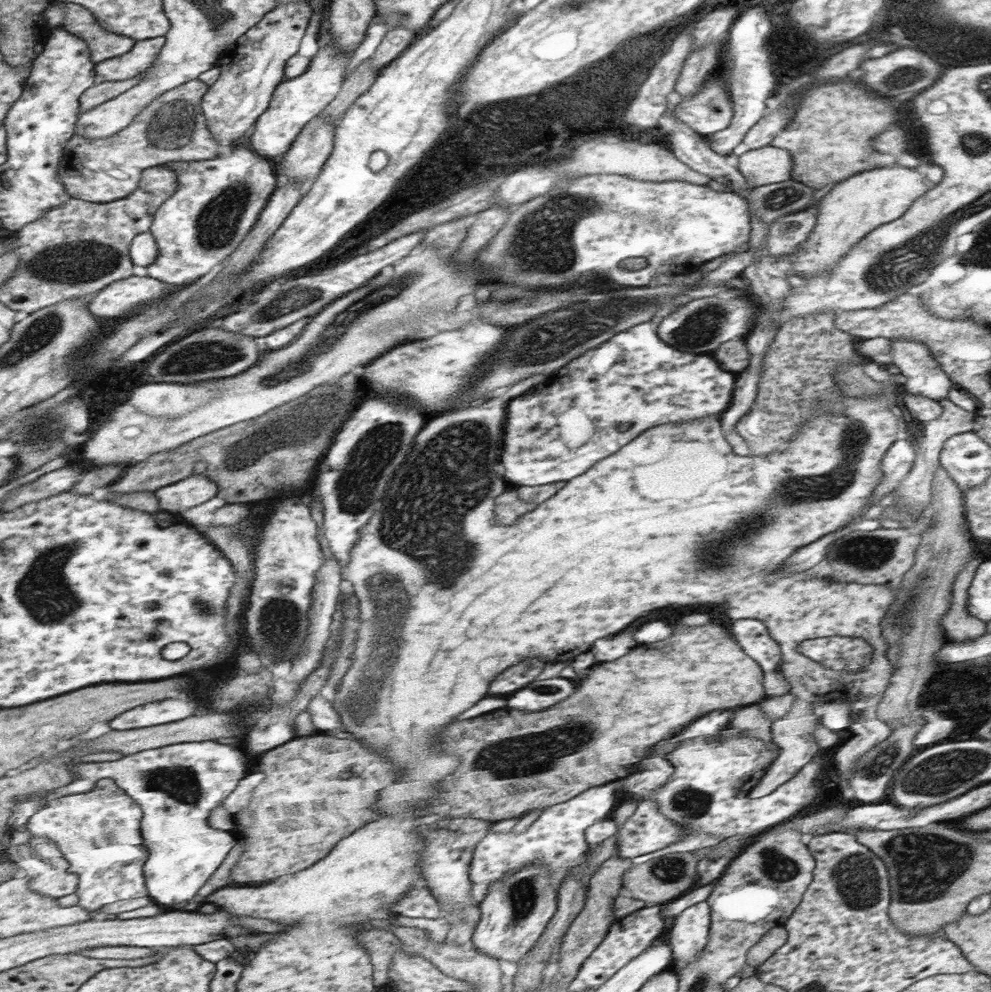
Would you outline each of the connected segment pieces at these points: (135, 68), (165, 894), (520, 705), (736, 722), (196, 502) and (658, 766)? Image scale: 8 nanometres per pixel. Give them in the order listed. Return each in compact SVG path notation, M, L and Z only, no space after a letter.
M166 36L140 41L129 54L110 58L97 66L106 82L129 81L152 69L167 44Z
M183 742L174 746L164 746L156 750L146 750L142 754L126 755L116 762L91 762L78 765L78 777L68 786L56 788L46 800L64 798L72 794L84 794L94 790L101 780L114 779L126 792L136 799L145 810L143 834L146 846L151 855L146 862L145 874L149 885L150 896L159 904L186 904L198 899L208 880L216 874L218 868L226 862L232 848L238 845L240 837L235 831L222 830L214 827L212 818L228 797L238 788L238 785L248 776L250 764L254 758L246 754L242 746L230 746L230 742Z
M552 678L552 680L538 680L530 686L514 692L514 696L508 698L510 708L518 710L530 710L538 712L552 704L558 704L566 696L574 692L574 684L566 678Z
M758 703L735 709L729 727L740 729L748 737L758 737L764 741L772 740L772 720L764 716Z
M194 476L174 486L162 488L156 494L162 502L162 510L172 510L172 514L180 514L190 508L202 506L204 502L210 502L212 496L218 496L218 484L208 480L206 476Z
M648 756L638 762L634 774L620 779L620 787L628 793L650 796L658 787L662 787L674 774L675 768L664 756Z

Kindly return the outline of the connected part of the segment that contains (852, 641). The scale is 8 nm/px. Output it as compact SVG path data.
M828 636L803 640L798 652L822 664L825 668L844 672L861 672L873 660L874 646L862 638Z

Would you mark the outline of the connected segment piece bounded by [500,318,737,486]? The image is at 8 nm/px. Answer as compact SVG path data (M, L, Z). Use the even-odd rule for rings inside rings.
M654 318L654 322L616 334L606 346L554 372L550 382L522 394L522 406L520 398L510 402L500 462L512 486L568 482L652 426L702 416L720 418L725 413L736 376L724 372L710 356L686 354L662 342L656 332L658 324L660 318ZM564 410L570 414L578 410L578 420L568 420Z

